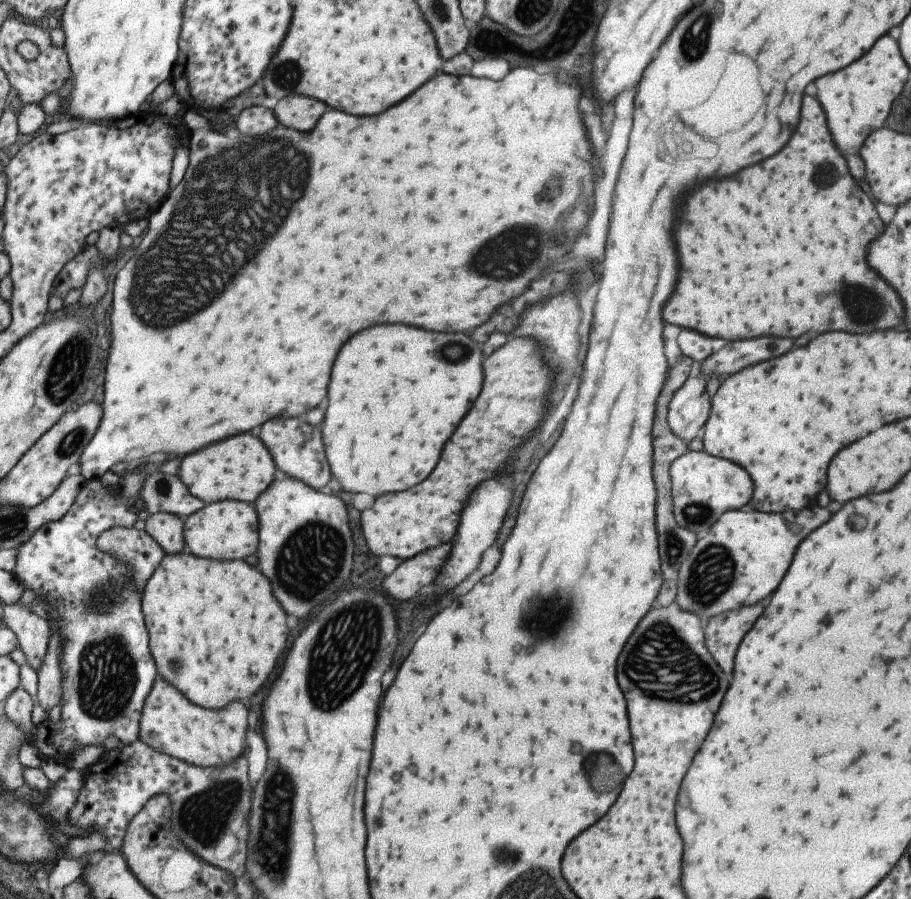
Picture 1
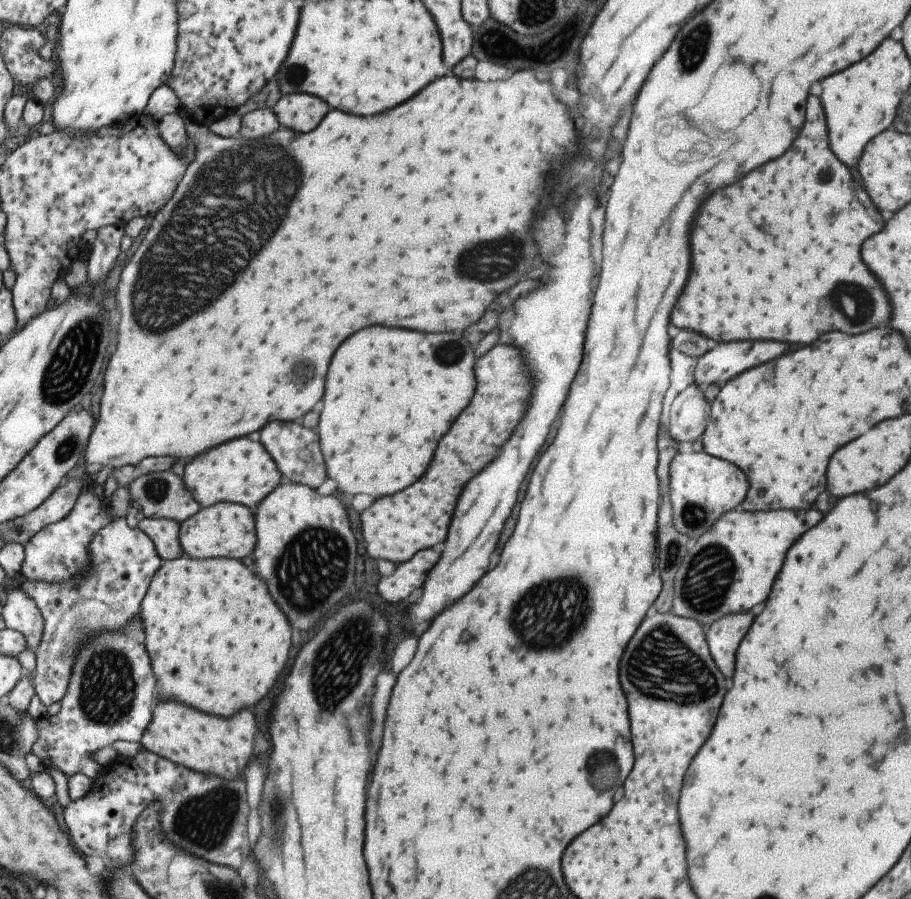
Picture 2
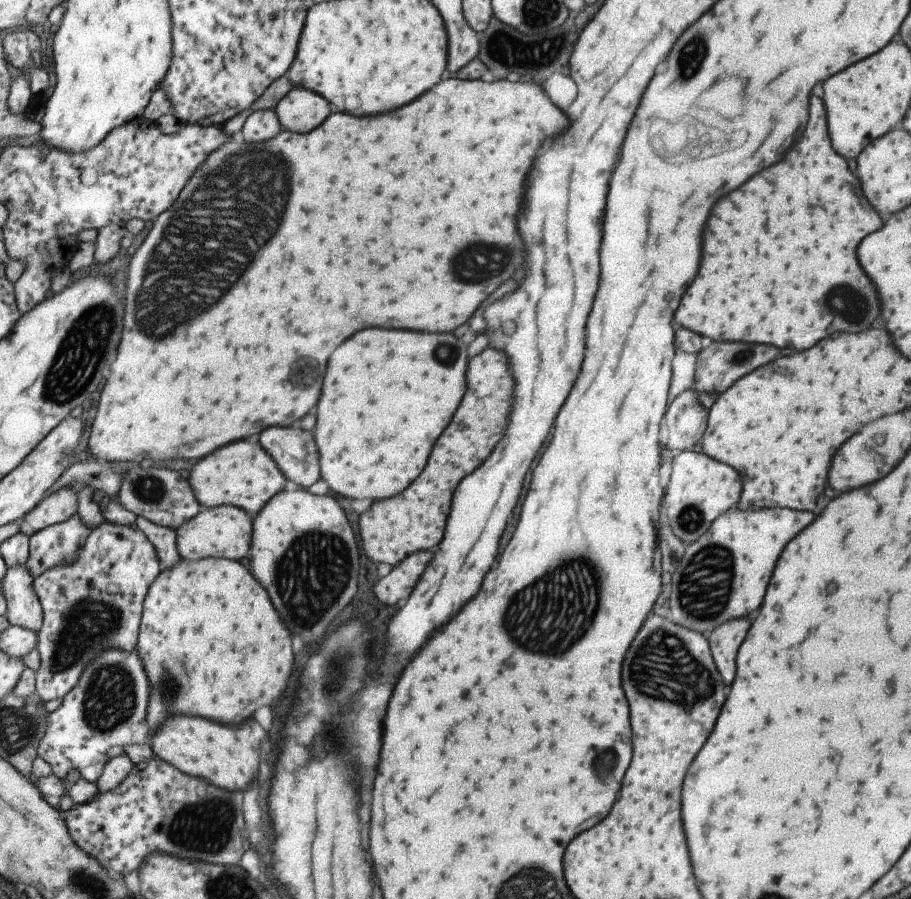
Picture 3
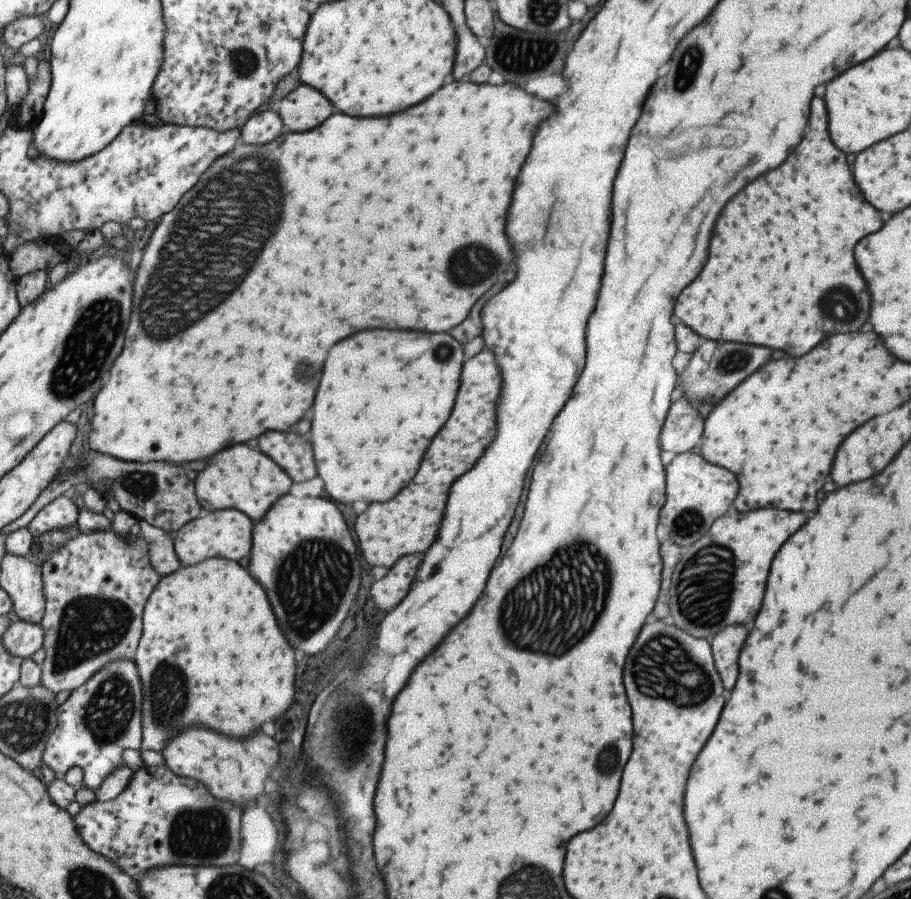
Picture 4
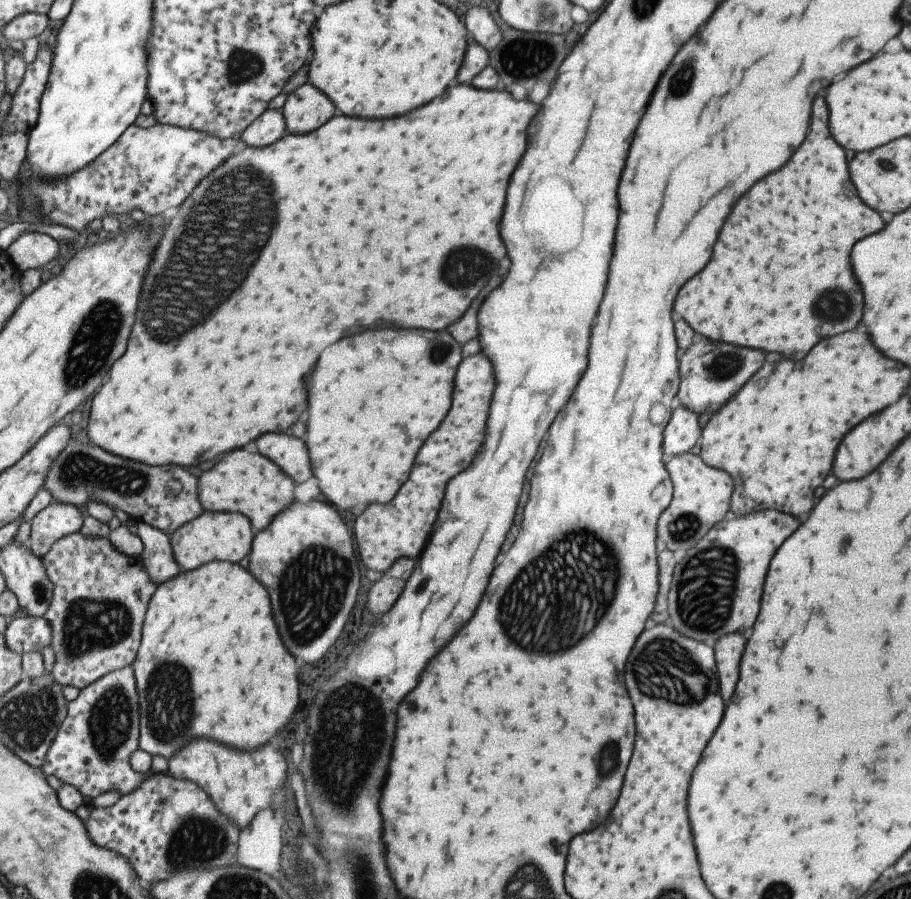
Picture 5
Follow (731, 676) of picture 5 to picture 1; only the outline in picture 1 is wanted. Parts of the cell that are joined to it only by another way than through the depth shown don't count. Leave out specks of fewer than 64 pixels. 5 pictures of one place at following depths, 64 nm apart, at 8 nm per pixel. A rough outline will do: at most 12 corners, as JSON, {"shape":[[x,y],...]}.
{"shape":[[759,604],[705,621],[705,646],[729,674],[737,644],[759,618]]}

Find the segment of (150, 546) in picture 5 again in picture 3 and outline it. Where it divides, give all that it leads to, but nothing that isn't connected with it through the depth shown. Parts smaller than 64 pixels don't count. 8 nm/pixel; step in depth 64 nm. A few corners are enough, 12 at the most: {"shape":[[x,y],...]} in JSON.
{"shape":[[136,516],[161,570],[179,564],[175,532]]}

